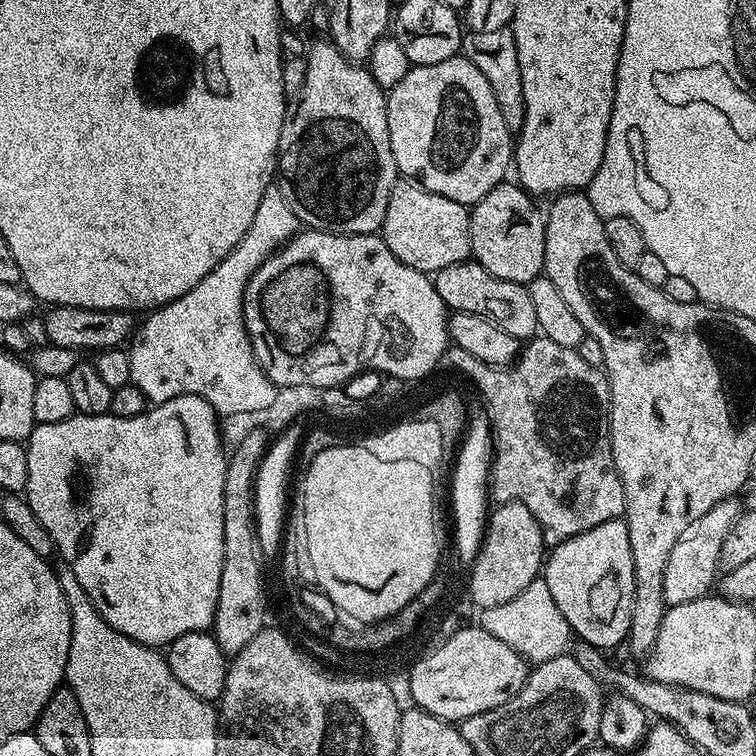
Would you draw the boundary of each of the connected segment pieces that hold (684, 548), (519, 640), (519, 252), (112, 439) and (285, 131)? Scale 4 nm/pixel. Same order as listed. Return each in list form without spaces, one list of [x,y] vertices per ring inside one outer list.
[[[729,498],[710,506],[696,524],[686,530],[678,542],[674,542],[674,550],[666,558],[666,574],[662,578],[662,594],[665,605],[671,606],[682,602],[694,602],[694,598],[702,598],[713,591],[721,571],[720,554],[722,541],[730,532],[730,526],[740,517],[742,505],[739,499]]]
[[[537,578],[510,602],[502,606],[490,606],[479,613],[479,627],[484,628],[498,642],[506,642],[519,656],[529,662],[549,660],[555,656],[563,656],[569,651],[574,640],[572,627],[562,618],[562,610],[554,606],[554,598],[550,598],[550,589],[542,578]]]
[[[501,182],[486,198],[470,208],[470,234],[472,256],[494,278],[506,278],[506,282],[528,285],[544,271],[546,254],[545,213],[536,209],[537,201],[529,196],[519,183]]]
[[[186,394],[178,398],[170,398],[170,402],[162,402],[149,407],[147,411],[136,417],[118,417],[111,414],[102,416],[75,415],[62,422],[37,424],[28,435],[26,447],[26,486],[23,495],[26,497],[30,510],[34,510],[38,522],[50,534],[56,544],[56,552],[62,557],[63,563],[74,570],[74,578],[82,582],[82,590],[94,602],[98,614],[118,630],[118,634],[126,634],[134,642],[144,644],[157,650],[172,644],[182,634],[191,632],[207,632],[213,627],[218,606],[218,586],[222,582],[222,554],[224,539],[222,538],[222,502],[226,490],[226,470],[228,456],[226,448],[220,445],[220,428],[216,425],[218,413],[201,396]]]
[[[331,39],[316,40],[312,49],[306,52],[308,65],[306,66],[306,86],[302,86],[298,99],[295,101],[296,109],[291,109],[290,115],[285,119],[282,126],[282,134],[278,142],[276,152],[276,171],[278,173],[278,187],[284,195],[284,200],[294,210],[297,221],[301,225],[318,232],[334,232],[341,236],[370,236],[379,233],[384,227],[386,218],[386,206],[390,202],[392,187],[396,184],[398,173],[394,154],[390,150],[390,130],[388,129],[388,97],[385,89],[374,82],[374,78],[368,72],[367,67],[345,58]]]

